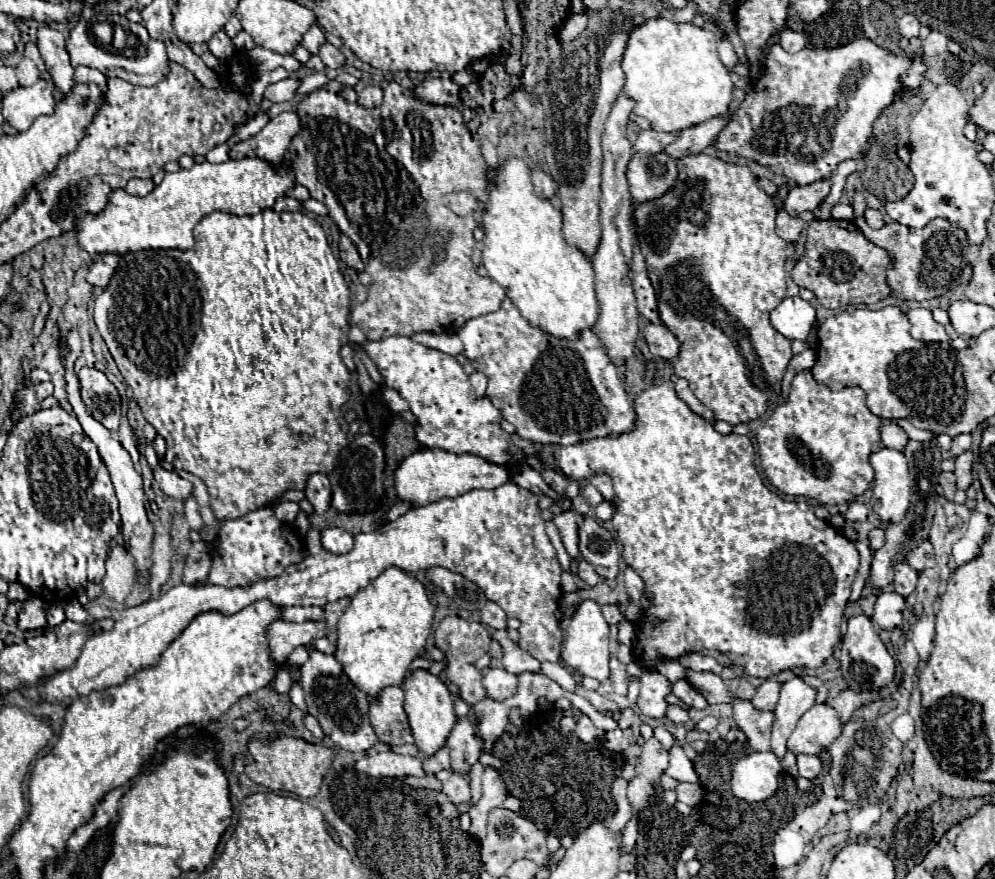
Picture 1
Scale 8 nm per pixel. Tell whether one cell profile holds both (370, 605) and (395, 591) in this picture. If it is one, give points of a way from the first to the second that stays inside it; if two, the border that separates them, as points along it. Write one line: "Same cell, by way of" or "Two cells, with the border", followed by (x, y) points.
Same cell, by way of (383, 595)

